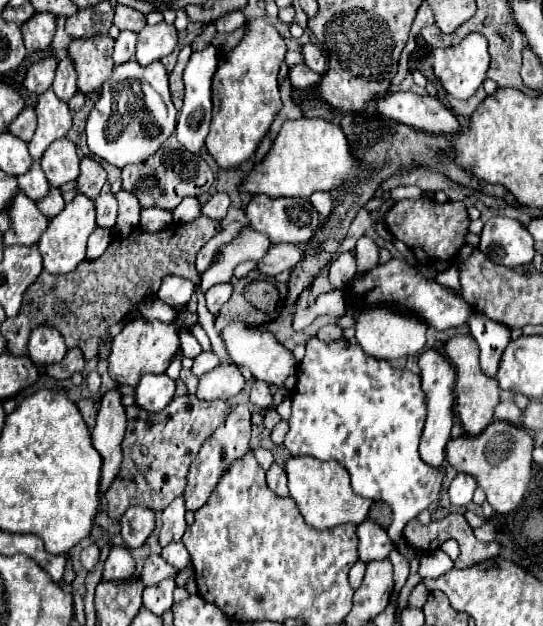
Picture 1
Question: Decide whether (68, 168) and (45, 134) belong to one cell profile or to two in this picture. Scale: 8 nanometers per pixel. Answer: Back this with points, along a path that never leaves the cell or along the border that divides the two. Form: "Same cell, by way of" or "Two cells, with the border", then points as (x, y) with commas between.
Two cells, with the border (39, 163), (40, 158), (44, 155), (44, 152), (48, 149), (48, 146), (52, 144), (52, 142), (58, 141), (60, 138), (66, 137)

